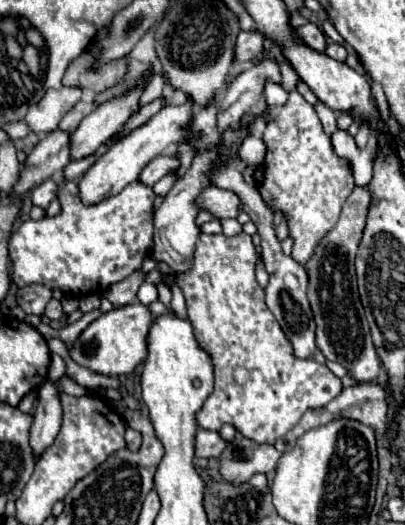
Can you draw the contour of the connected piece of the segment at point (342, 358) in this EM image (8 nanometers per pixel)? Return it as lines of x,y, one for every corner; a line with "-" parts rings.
356,186
342,206
338,224
330,234
326,234
326,238
322,238
316,254
306,262
306,272
310,280
308,300
316,320
316,344
326,356
326,360
334,360
344,368
348,368
348,372
358,382
374,380
380,370
380,362
370,338
370,328
364,316
364,308
358,298
356,272
354,272
354,258
358,252
362,230
366,226
368,206
370,206
370,194
366,192
366,188

